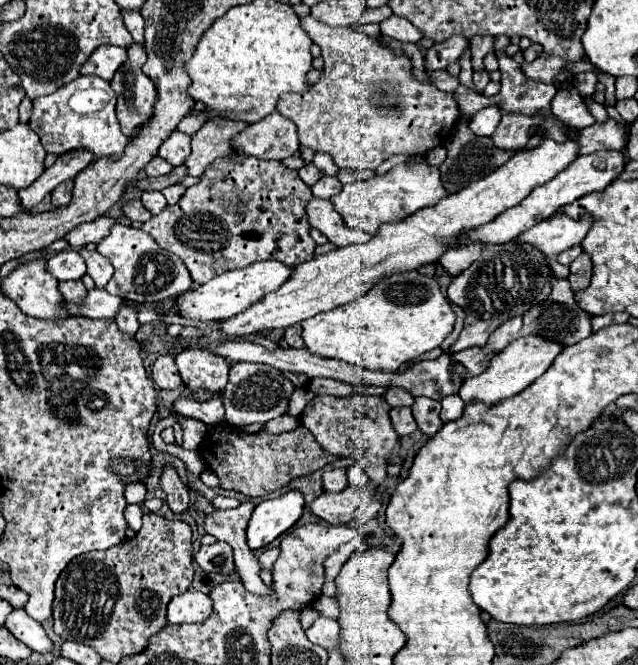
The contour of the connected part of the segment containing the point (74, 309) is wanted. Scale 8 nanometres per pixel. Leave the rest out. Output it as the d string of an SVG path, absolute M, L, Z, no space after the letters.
M94 288L88 292L88 298L82 306L72 306L68 302L68 312L72 316L86 316L86 318L116 318L118 310L128 304L126 298L116 298L104 292L102 288Z

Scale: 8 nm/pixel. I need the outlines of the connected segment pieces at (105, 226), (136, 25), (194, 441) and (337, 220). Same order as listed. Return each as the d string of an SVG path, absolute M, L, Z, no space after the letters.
M100 216L96 218L94 222L86 222L86 224L80 224L76 226L74 230L70 230L64 240L72 246L72 248L84 248L86 244L94 242L98 244L110 230L110 226L114 224L116 220L114 218L106 218L106 216Z
M122 12L122 18L124 18L124 24L128 26L128 30L132 32L134 42L142 44L144 42L144 18L140 14L124 14L124 12Z
M180 418L178 420L182 430L184 430L184 442L182 448L186 450L198 450L207 433L206 424L200 420L192 420L192 418Z
M312 198L306 204L308 220L312 228L318 228L332 244L336 246L350 246L350 244L362 244L368 242L372 236L360 230L350 228L340 214L336 214L336 208L330 200L318 200Z

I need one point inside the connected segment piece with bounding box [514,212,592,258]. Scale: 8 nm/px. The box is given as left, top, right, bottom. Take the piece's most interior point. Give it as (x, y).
(554, 235)

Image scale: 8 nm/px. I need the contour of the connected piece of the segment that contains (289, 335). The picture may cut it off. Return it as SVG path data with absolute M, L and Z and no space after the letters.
M298 324L286 328L286 342L290 348L302 348L304 346L304 342L300 338L300 326Z

